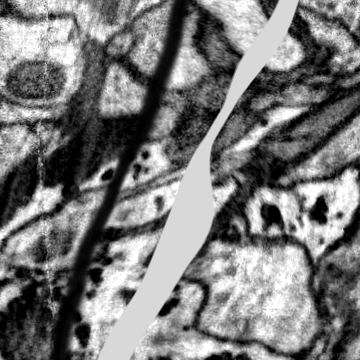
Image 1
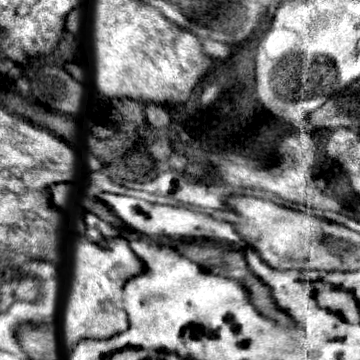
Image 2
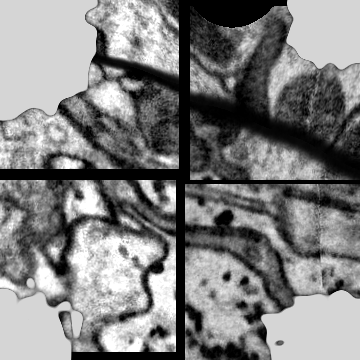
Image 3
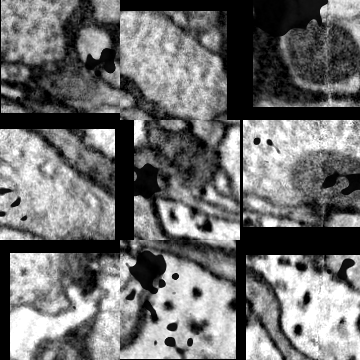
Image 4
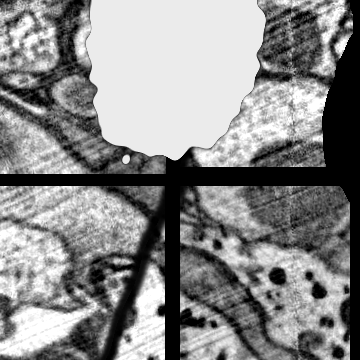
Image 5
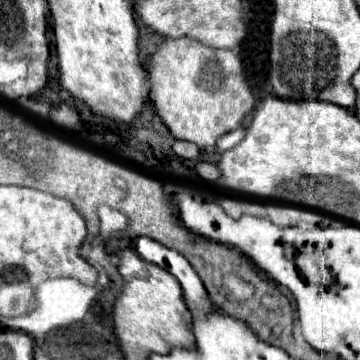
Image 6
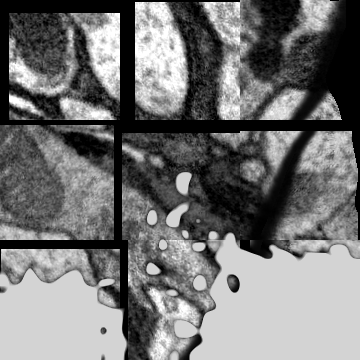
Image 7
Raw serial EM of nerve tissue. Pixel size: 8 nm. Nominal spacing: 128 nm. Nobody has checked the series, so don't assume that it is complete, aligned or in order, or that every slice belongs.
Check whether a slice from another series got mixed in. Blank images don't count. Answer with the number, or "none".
none

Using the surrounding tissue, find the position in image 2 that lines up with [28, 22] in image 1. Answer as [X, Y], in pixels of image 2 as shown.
[331, 18]

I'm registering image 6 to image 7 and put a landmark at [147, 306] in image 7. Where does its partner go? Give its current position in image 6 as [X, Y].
[128, 283]

